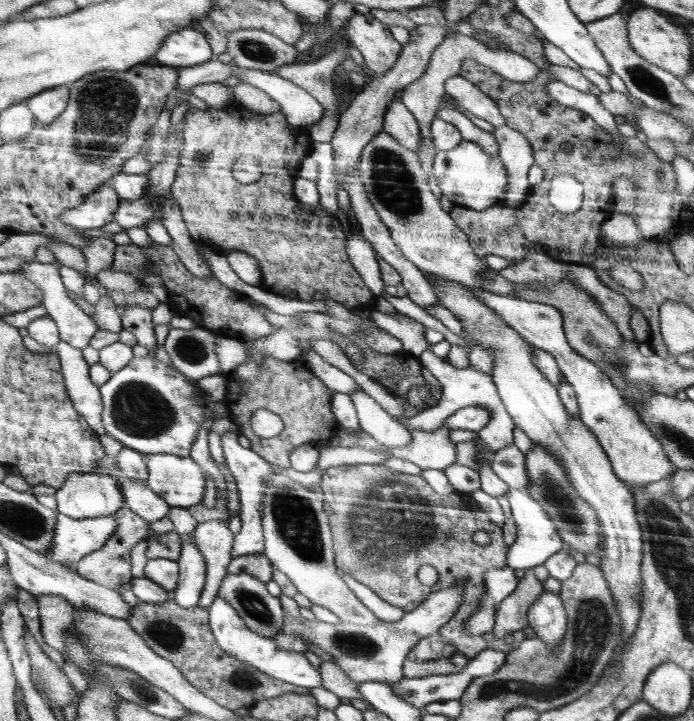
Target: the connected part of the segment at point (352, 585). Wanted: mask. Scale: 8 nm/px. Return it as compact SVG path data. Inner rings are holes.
M340 573L342 580L349 586L349 589L358 597L358 600L367 606L379 620L385 622L396 622L405 615L405 610L388 604L382 600L369 586L354 580L349 574Z

